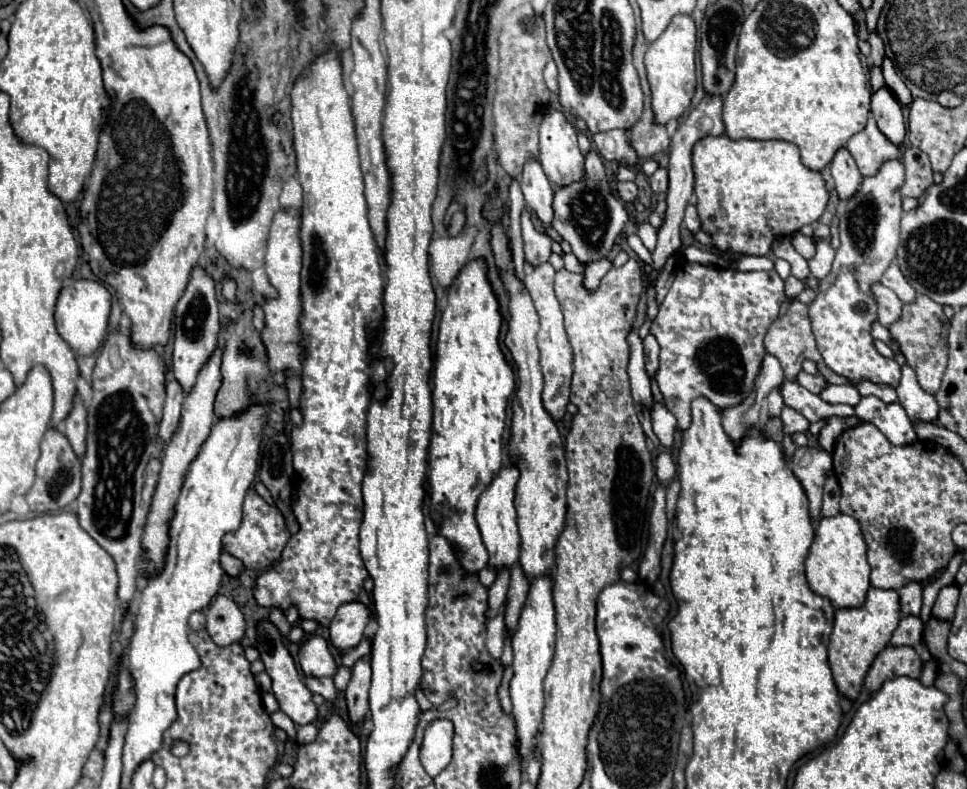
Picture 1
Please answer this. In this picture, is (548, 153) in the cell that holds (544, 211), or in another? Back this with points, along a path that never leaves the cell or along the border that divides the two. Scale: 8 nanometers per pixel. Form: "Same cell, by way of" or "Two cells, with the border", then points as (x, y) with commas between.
Two cells, with the border (539, 162), (539, 164), (541, 164), (541, 166), (543, 167), (543, 172), (547, 175), (549, 182), (554, 186), (554, 189)

